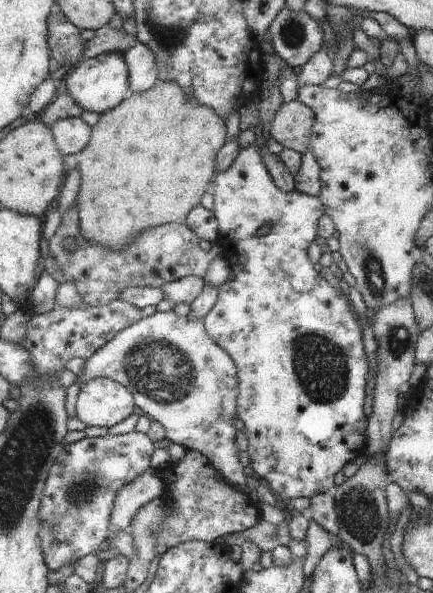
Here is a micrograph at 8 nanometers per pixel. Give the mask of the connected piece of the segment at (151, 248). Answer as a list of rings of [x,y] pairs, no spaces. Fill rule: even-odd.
[[[77,206],[62,219],[57,233],[50,241],[50,255],[45,268],[59,281],[60,285],[75,281],[82,301],[89,305],[109,305],[123,291],[132,287],[165,287],[169,283],[189,276],[207,277],[211,265],[219,259],[217,250],[205,251],[202,239],[189,229],[188,224],[167,224],[145,231],[135,241],[135,247],[129,247],[123,253],[113,253],[101,245],[89,245],[82,236],[81,219]],[[75,239],[75,249],[67,247],[67,241]]]

